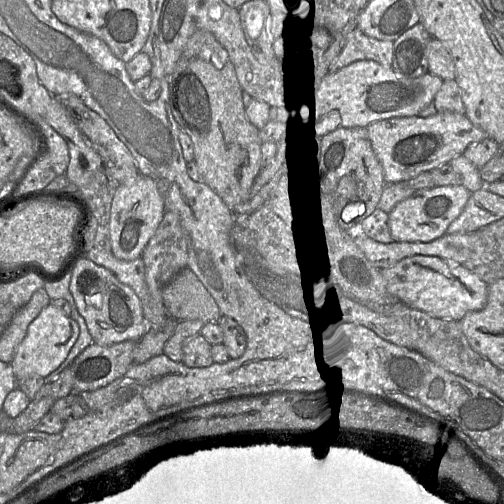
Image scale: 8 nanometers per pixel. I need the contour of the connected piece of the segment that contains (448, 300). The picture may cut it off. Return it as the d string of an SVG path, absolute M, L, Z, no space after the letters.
M416 255L381 272L388 292L396 300L433 317L459 321L467 313L483 309L487 303L488 283L455 261Z

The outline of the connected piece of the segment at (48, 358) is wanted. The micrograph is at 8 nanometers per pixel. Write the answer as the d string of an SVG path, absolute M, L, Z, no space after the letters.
M51 303L44 307L38 316L29 324L26 335L17 347L13 360L10 363L16 377L16 386L19 378L28 378L29 376L41 376L44 378L56 370L67 357L78 336L79 326L73 318L66 315Z

